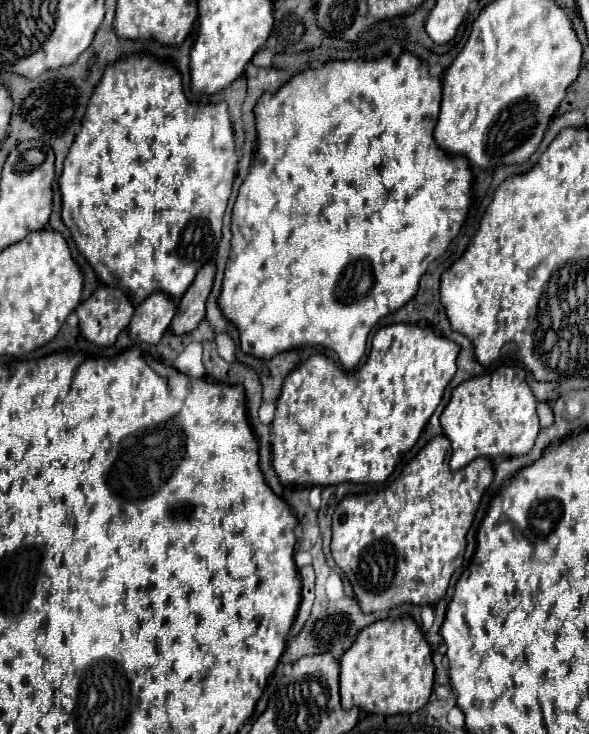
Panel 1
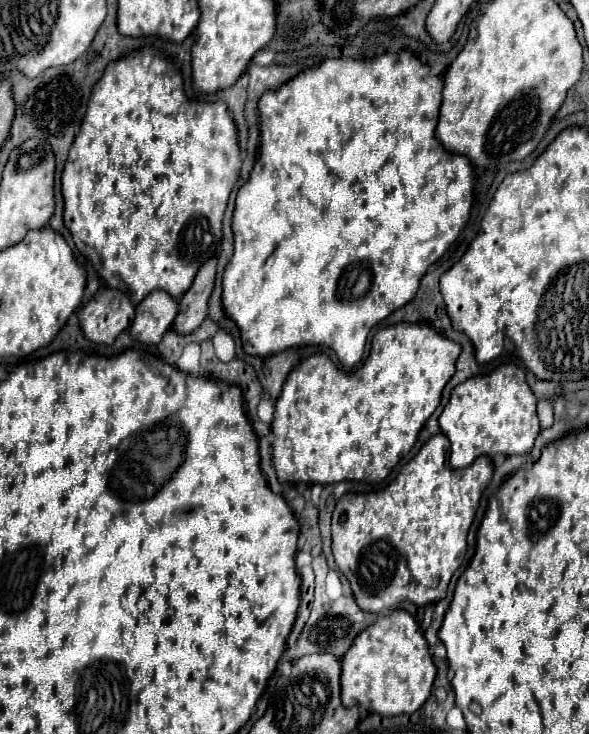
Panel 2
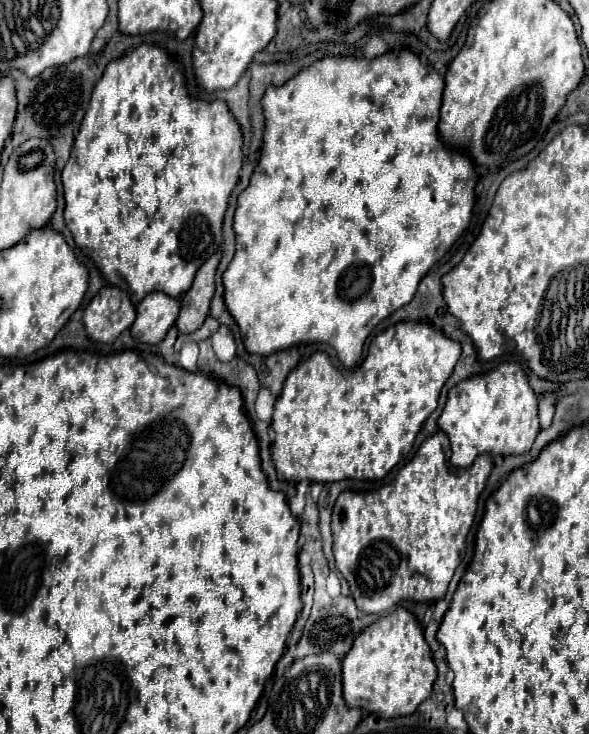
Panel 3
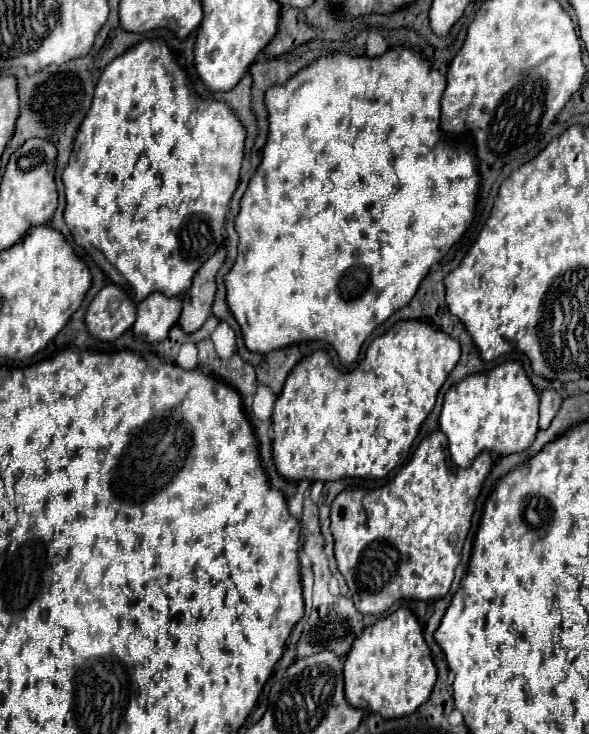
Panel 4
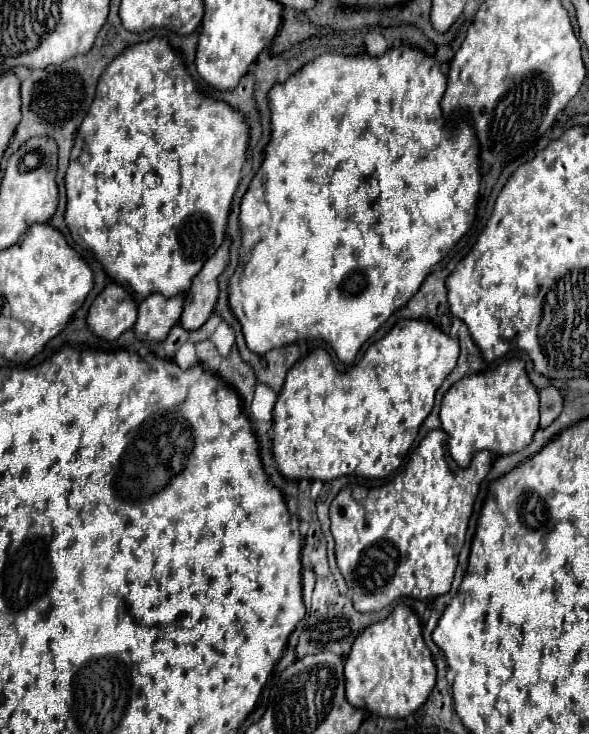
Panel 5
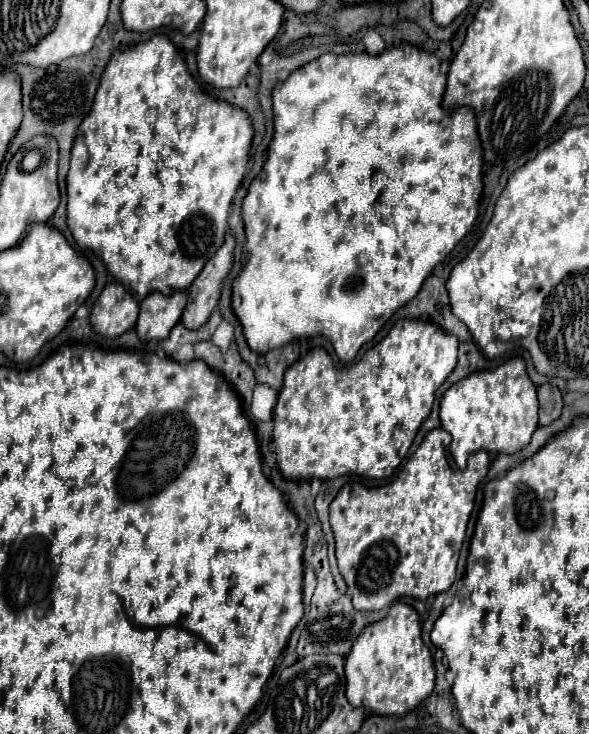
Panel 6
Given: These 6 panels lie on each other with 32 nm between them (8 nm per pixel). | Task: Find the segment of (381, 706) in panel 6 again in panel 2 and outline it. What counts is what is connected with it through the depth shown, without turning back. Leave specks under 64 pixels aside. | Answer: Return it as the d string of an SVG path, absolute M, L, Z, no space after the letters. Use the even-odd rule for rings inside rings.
M404 610L382 616L364 628L340 664L342 704L346 708L360 706L382 716L416 712L428 700L436 676L436 666L432 662L428 642L416 620Z

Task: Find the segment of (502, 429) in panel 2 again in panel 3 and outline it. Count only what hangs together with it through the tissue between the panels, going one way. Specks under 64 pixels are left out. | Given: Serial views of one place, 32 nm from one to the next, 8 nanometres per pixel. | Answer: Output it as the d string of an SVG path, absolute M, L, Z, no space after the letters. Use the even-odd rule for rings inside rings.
M504 362L488 374L470 376L448 392L448 402L438 418L440 430L450 438L450 464L466 468L480 454L524 454L532 448L538 426L538 398L518 362Z

